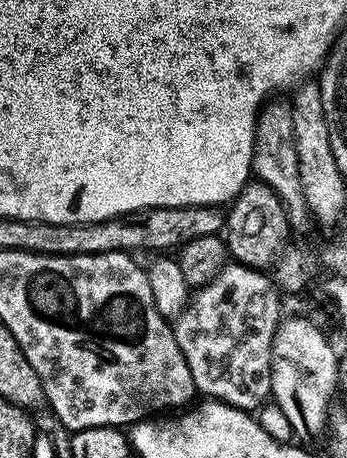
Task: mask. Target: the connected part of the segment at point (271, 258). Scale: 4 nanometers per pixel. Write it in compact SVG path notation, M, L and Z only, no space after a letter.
M250 183L238 195L227 213L227 240L230 258L249 269L269 271L281 259L290 244L289 216L275 191L260 183Z

